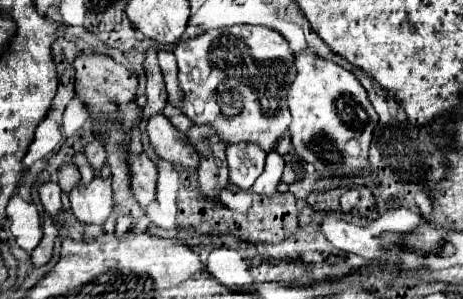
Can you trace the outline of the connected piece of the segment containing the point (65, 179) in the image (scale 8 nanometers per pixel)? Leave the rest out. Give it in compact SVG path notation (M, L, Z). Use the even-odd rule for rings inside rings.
M73 163L63 165L57 175L59 175L59 187L63 189L63 193L69 193L81 181L81 177L77 173L77 167Z

